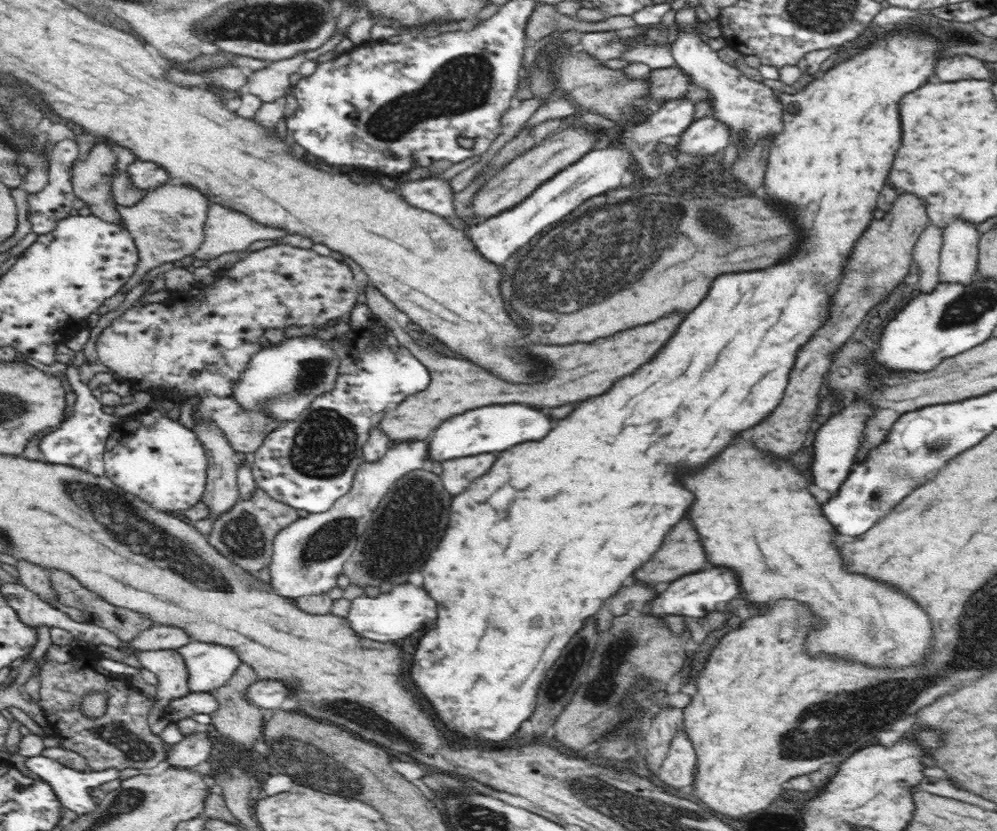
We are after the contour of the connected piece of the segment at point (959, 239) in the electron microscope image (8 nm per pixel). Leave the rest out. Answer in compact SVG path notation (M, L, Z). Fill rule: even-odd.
M952 218L952 222L943 228L943 240L938 266L939 282L954 282L968 286L978 274L978 242L981 234L976 231L976 224L961 218Z

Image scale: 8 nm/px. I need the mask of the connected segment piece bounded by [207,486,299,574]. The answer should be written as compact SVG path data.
M257 486L249 500L240 498L228 512L223 512L223 515L214 520L207 539L230 561L245 571L257 574L259 570L268 567L271 563L274 537L299 517L296 511L280 501L269 500L266 492Z

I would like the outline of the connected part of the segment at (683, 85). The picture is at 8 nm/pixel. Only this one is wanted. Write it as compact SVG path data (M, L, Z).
M676 66L670 68L652 69L649 72L647 82L649 89L647 94L650 100L660 100L660 102L680 99L690 90L688 75Z

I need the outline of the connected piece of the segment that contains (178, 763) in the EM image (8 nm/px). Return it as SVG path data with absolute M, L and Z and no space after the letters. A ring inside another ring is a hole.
M208 731L184 735L180 742L168 750L166 760L174 767L196 768L210 756L210 742Z

